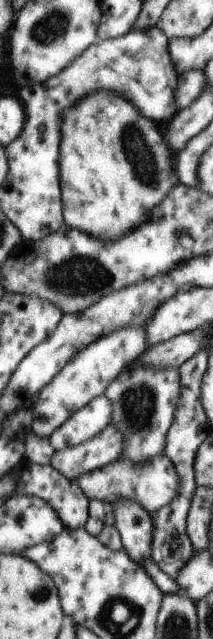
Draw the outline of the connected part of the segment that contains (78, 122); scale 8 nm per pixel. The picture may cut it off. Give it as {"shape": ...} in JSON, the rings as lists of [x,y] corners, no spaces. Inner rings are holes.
{"shape":[[[94,92],[61,112],[64,144],[59,144],[59,184],[62,187],[63,225],[114,242],[142,224],[148,212],[172,190],[172,152],[152,121],[118,93]]]}

